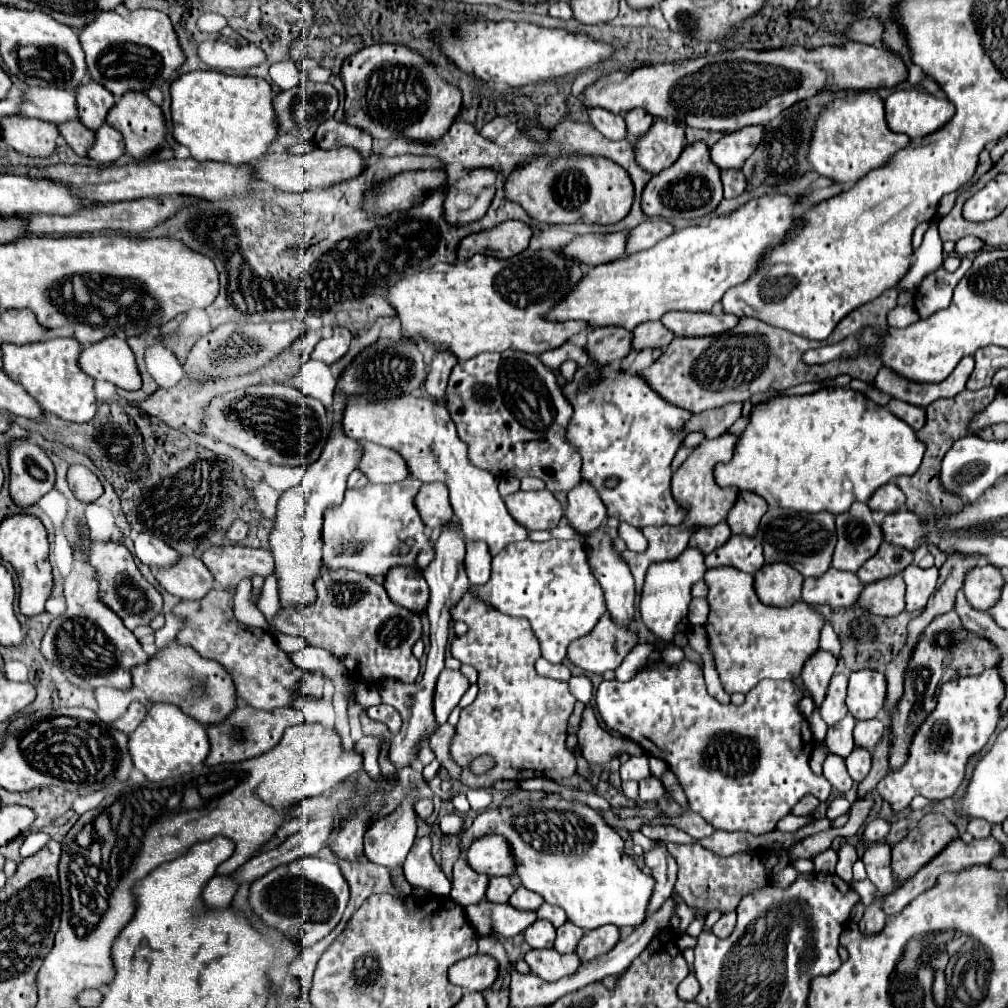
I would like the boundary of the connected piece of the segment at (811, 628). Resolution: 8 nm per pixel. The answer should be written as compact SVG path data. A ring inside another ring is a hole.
M737 570L737 580L717 580L717 588L709 588L709 618L705 624L713 664L719 672L727 694L747 694L763 678L797 680L803 664L819 650L821 628L827 618L805 602L789 608L763 604L753 588L753 576Z

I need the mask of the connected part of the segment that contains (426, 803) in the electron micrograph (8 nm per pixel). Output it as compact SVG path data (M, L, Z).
M421 798L421 800L417 800L417 804L415 804L415 812L417 812L417 816L419 816L421 820L427 820L427 818L433 814L433 802L431 802L429 798Z

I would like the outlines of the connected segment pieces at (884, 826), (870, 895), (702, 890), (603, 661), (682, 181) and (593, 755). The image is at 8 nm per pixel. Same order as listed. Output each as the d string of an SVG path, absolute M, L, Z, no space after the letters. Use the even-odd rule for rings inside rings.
M875 818L873 822L869 822L861 834L861 842L869 842L869 844L875 844L875 842L881 842L889 832L889 824L881 818Z
M869 879L861 882L852 882L851 887L860 895L860 901L868 907L876 900L876 887Z
M667 844L667 850L679 864L679 876L675 884L675 892L685 900L689 908L705 908L713 910L719 908L721 912L735 910L741 896L747 892L765 886L769 880L763 872L763 860L761 854L755 850L745 850L733 856L719 856L701 844Z
M605 614L589 634L569 644L567 656L581 670L603 674L605 670L615 670L635 642L637 636L631 630L619 628Z
M695 142L689 144L683 150L683 156L679 160L655 174L649 182L647 188L643 190L643 200L641 208L647 216L659 216L659 218L701 218L711 214L717 204L723 198L723 188L721 188L721 178L719 178L719 168L709 158L709 148L705 142Z
M591 706L585 708L583 712L583 722L577 736L583 750L583 758L587 762L611 762L623 752L627 752L629 756L643 754L643 748L637 746L633 740L623 736L613 736L607 730L603 730Z

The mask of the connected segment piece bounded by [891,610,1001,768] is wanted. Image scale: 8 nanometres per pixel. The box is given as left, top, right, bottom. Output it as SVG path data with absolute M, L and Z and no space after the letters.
M955 610L937 616L927 630L923 632L907 676L905 676L905 692L903 692L903 700L899 702L899 708L895 710L895 720L893 720L893 732L895 732L895 752L891 754L891 768L899 768L899 764L907 758L907 742L911 742L913 732L919 728L919 724L925 720L927 712L931 712L931 708L935 706L935 692L937 688L949 678L953 676L977 676L983 670L989 668L997 668L1001 660L999 650L993 646L991 640L967 632L961 626L961 620L957 616Z

